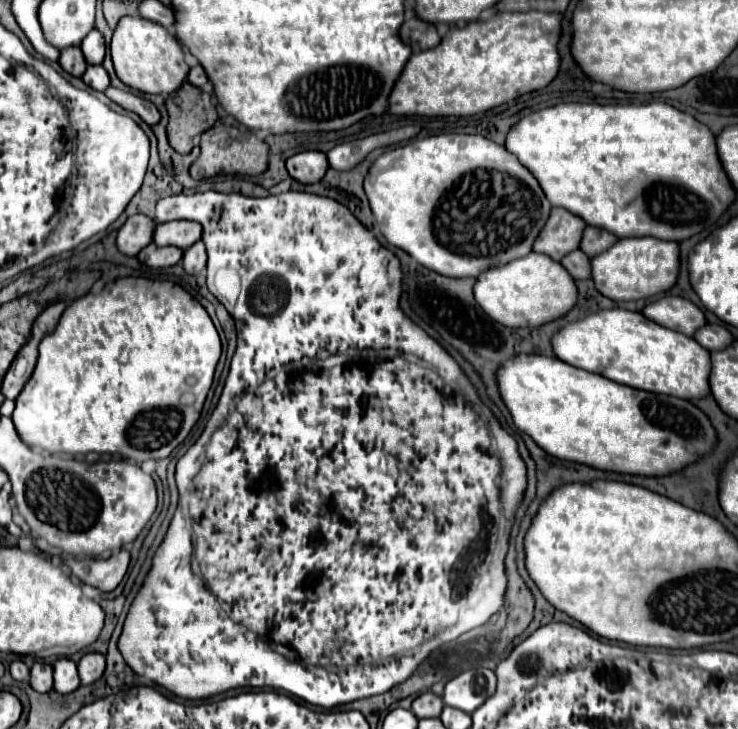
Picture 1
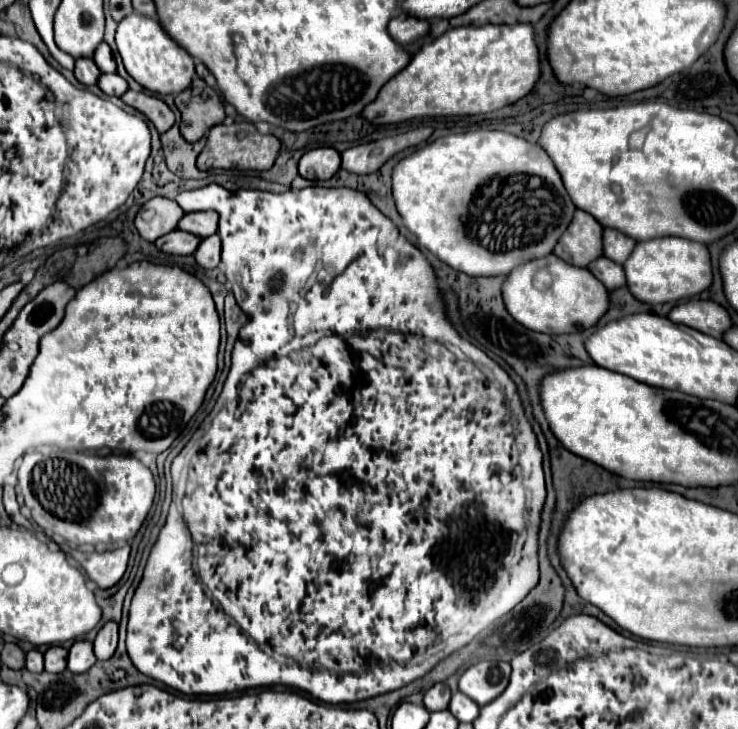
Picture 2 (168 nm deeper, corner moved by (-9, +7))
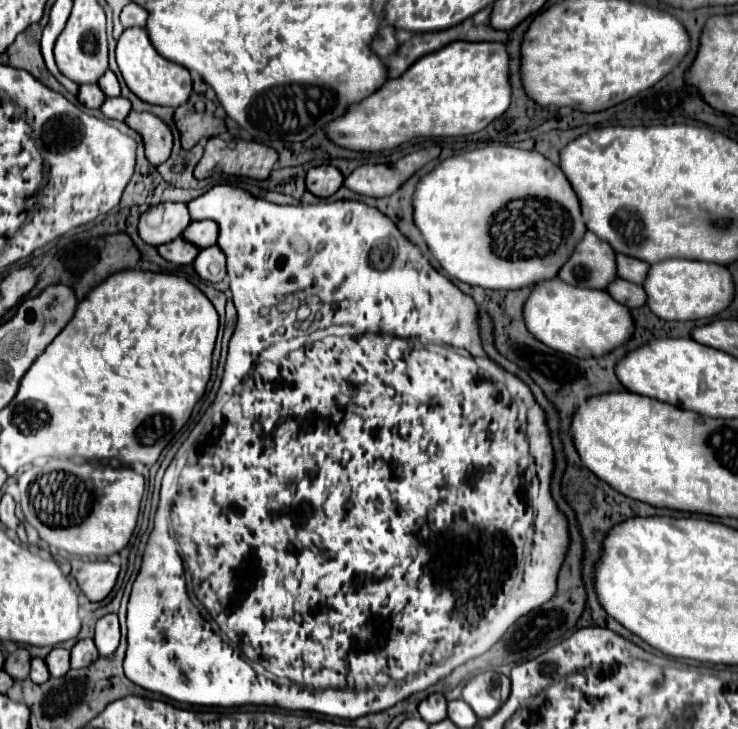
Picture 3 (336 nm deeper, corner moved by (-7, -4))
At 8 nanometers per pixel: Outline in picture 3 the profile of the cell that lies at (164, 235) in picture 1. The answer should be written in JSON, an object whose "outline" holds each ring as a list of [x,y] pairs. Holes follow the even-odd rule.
{"outline":[[[201,220],[201,222],[191,222],[185,230],[183,230],[183,238],[191,244],[195,244],[197,248],[209,248],[213,244],[217,244],[217,236],[219,236],[219,228],[213,220]]]}

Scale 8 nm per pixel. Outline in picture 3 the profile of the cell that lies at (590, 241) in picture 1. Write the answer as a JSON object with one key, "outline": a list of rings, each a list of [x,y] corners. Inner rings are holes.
{"outline":[[[617,254],[617,276],[619,278],[629,280],[633,284],[643,284],[647,270],[649,270],[647,262],[641,262],[641,260],[625,256],[625,254]]]}

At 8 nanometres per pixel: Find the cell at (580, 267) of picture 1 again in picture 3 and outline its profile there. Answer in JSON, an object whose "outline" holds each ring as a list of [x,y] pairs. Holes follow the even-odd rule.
{"outline":[[[615,278],[609,286],[607,286],[607,294],[625,304],[627,308],[639,308],[645,304],[645,292],[641,286],[635,286],[633,282],[625,282],[621,278]]]}

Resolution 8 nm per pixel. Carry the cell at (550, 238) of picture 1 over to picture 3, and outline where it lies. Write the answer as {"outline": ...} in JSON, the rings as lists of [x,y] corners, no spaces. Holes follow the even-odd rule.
{"outline":[[[587,230],[571,258],[559,270],[559,278],[573,286],[605,290],[617,278],[613,248]]]}

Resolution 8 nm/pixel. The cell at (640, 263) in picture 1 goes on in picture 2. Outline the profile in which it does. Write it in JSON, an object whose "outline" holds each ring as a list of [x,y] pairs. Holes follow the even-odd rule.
{"outline":[[[657,237],[637,243],[631,257],[623,263],[627,273],[629,291],[643,303],[675,303],[691,299],[713,283],[713,267],[709,249],[703,243],[695,243],[681,237]]]}

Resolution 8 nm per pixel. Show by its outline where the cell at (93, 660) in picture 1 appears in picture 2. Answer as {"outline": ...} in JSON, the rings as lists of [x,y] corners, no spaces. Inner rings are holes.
{"outline":[[[107,621],[99,629],[99,633],[97,633],[95,641],[93,641],[95,655],[97,655],[99,661],[105,661],[115,653],[115,649],[117,649],[117,629],[119,629],[119,625],[115,621]]]}

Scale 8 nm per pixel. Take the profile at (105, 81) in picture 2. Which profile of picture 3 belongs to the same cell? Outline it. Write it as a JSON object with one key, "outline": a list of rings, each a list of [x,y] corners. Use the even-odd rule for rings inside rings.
{"outline":[[[115,96],[115,98],[105,98],[103,106],[101,106],[101,112],[107,116],[107,118],[115,118],[115,120],[123,120],[131,110],[131,102],[123,96]]]}

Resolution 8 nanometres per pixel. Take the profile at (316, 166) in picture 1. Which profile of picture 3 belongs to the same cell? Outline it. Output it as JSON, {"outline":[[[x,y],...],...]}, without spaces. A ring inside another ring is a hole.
{"outline":[[[331,164],[315,166],[309,168],[307,172],[307,190],[319,198],[333,196],[341,188],[341,184],[343,184],[343,174]]]}

